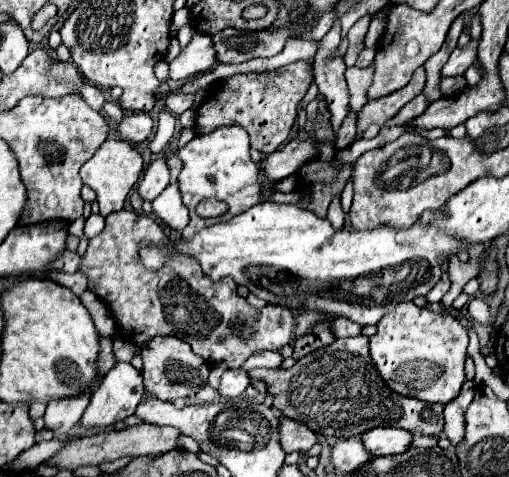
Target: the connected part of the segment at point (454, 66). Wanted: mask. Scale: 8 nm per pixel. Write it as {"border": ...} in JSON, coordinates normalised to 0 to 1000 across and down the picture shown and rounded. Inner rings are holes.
{"border":[[[925,84],[925,96],[910,96],[898,101],[886,117],[882,117],[882,134],[874,134],[874,143],[866,147],[870,159],[902,159],[910,155],[937,122],[937,92],[941,84]]]}

